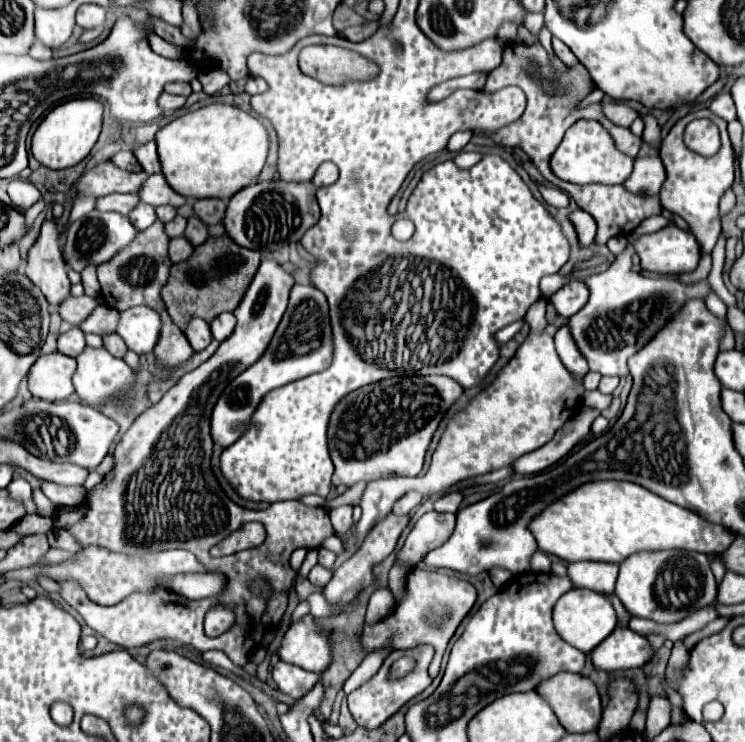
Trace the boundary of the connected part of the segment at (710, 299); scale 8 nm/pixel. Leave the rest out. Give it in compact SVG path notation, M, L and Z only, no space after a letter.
M714 290L706 296L706 306L708 306L708 310L710 310L710 312L714 312L716 316L720 316L720 318L724 318L724 320L726 320L726 304L716 296L716 292L714 292Z

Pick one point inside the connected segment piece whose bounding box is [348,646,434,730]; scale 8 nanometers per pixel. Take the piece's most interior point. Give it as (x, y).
(371, 705)

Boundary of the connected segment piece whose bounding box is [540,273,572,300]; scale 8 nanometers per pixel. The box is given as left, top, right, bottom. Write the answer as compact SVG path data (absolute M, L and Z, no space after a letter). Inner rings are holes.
M556 273L553 275L543 277L540 281L541 298L546 300L549 299L563 285L568 284L571 281L571 273L568 273L566 275Z

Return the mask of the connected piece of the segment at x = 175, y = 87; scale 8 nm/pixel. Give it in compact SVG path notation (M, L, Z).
M168 82L164 86L164 90L170 92L170 94L182 94L182 96L190 96L190 92L192 92L188 82Z

